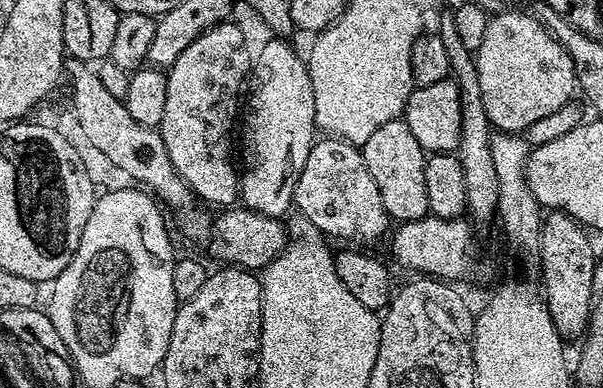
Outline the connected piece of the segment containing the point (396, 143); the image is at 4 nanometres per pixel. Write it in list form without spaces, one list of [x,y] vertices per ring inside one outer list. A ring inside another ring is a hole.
[[[405,120],[388,122],[376,129],[360,149],[372,180],[376,180],[376,188],[380,188],[380,204],[384,204],[384,212],[390,219],[401,224],[430,214],[428,192],[424,188],[424,164],[428,154],[420,148]]]

